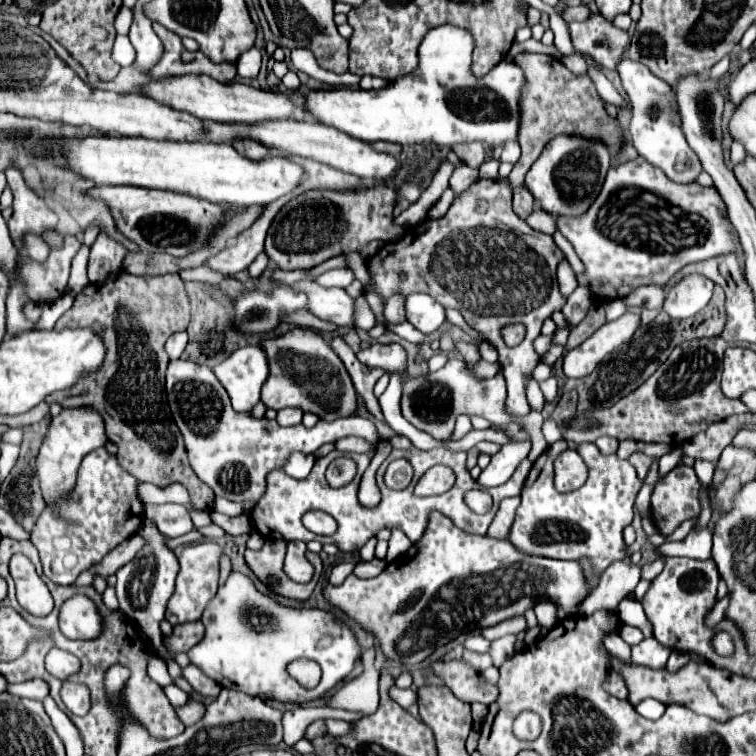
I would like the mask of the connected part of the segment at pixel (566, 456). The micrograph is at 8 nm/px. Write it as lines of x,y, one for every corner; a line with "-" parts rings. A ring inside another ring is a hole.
565,450
555,462
555,488
557,492
573,492
587,480
587,466
577,450

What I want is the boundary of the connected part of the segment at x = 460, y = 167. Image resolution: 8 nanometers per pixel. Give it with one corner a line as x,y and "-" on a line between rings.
449,152
447,159
455,162
455,172
453,172
449,184
455,190
455,194
461,194
463,190
467,190
479,178
479,170
477,168
469,168
467,164
461,164
459,158
453,152

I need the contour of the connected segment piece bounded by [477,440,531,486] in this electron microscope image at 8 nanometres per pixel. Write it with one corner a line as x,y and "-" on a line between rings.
531,440
509,442
501,446
501,450
495,456
491,456
489,466
481,472
477,482
483,486
501,486
511,478
515,468
521,464
521,460
529,456
529,452
531,452

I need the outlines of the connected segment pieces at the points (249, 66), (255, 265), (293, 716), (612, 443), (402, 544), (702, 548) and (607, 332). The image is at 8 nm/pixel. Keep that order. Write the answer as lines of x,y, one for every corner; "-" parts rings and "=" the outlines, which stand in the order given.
257,48
247,50
239,60
237,60
237,74
241,78
257,78
261,68
261,52
=
261,252
261,254
251,262
251,266
249,266
249,274
251,274
253,278
261,276
261,274
263,274
263,270
267,268
267,264
269,264
269,258
267,258
267,254
265,254
265,252
=
297,706
293,710
283,712
283,742
287,746
293,746
303,738
305,728
317,720
317,718
339,718
345,722
353,722
361,718
357,712
347,712
347,710
333,710
333,708
313,708
313,706
=
603,436
597,440
597,448
601,454
615,454
617,446
619,446
619,442
615,438
609,438
609,436
=
395,528
395,530
393,530
393,536
391,536
391,540
389,540
389,550
387,550
387,558
385,558
385,560
395,560
395,558
401,556
403,552
407,552
409,546
411,546
409,538
407,538
401,530
=
707,528
689,534
681,542
665,542
655,546
657,554
663,556
691,556
699,560
711,560
711,532
=
633,312
623,314
621,318
603,324
591,338
587,338
581,346
565,354
563,372
569,378
583,378
595,370
595,366
613,352
617,346
631,340
635,330
639,328
641,318

